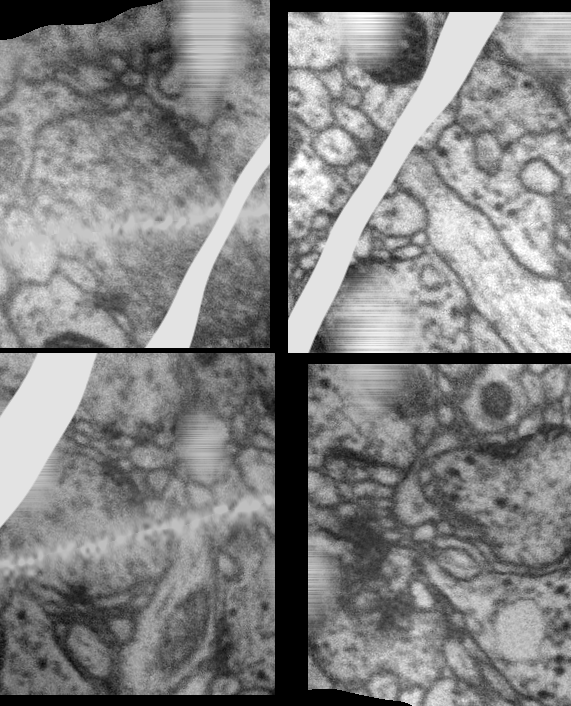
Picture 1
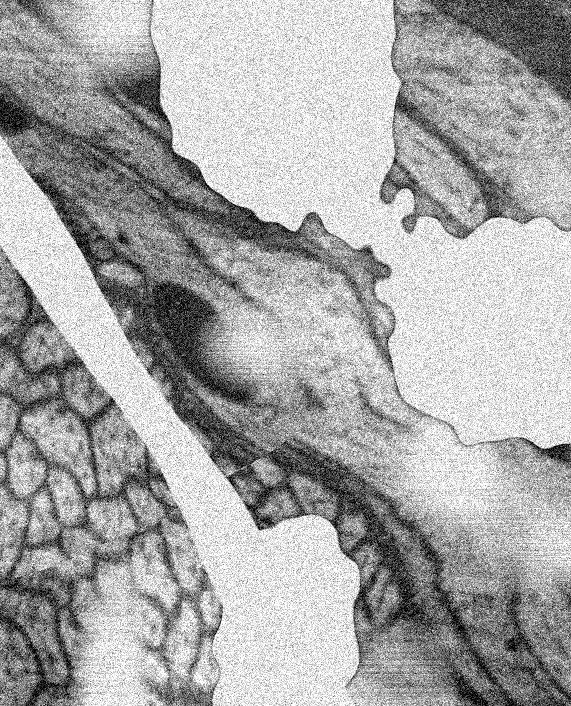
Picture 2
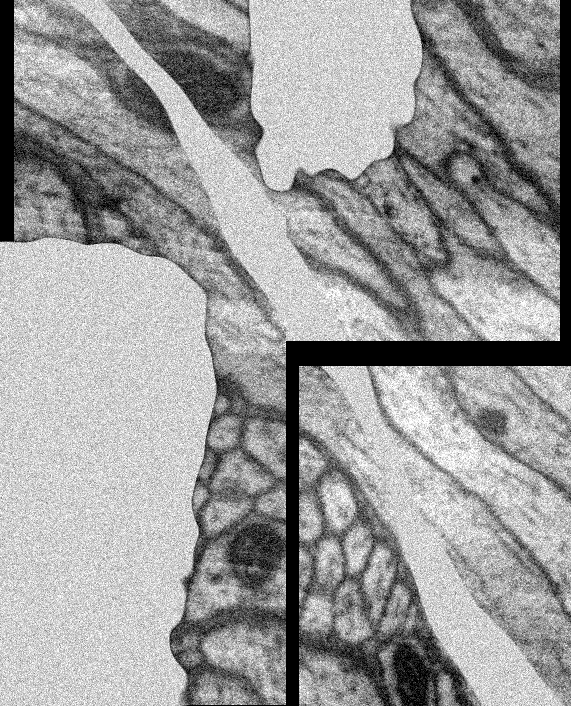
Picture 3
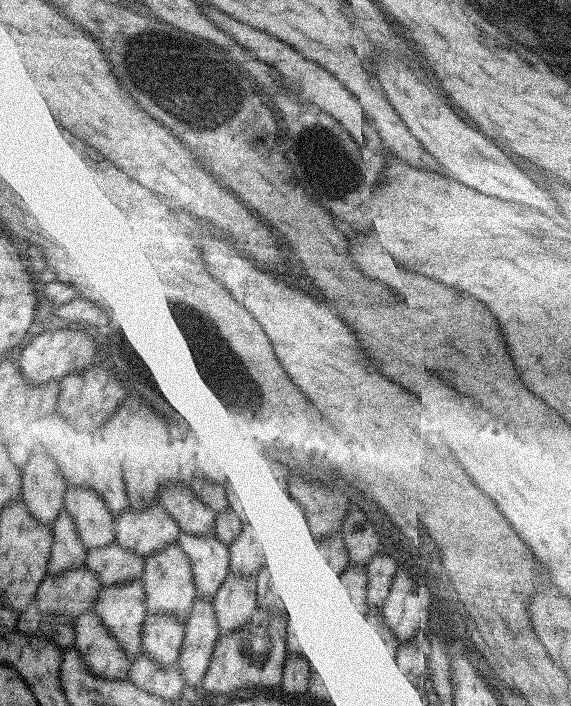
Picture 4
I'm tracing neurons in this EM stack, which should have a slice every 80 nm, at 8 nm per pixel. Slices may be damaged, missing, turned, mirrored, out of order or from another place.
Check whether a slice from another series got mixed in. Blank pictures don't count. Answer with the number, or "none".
1

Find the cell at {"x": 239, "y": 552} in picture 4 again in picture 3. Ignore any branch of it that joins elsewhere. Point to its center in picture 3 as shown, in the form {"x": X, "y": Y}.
{"x": 237, "y": 477}

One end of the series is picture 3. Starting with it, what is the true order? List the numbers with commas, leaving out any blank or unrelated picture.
3, 4, 2

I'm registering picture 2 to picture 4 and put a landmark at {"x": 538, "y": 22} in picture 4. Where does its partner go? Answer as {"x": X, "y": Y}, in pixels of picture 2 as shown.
{"x": 549, "y": 45}

